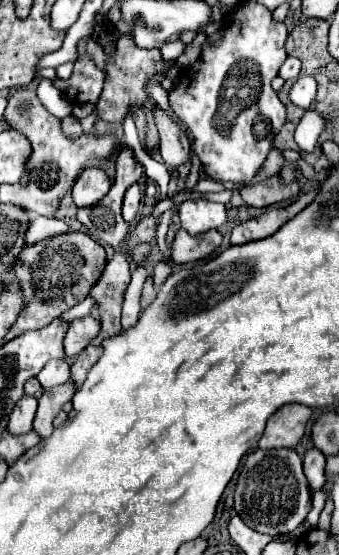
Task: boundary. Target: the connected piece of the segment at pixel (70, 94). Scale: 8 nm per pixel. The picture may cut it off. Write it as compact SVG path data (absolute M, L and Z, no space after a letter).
M77 60L75 70L69 80L53 80L53 86L61 90L69 100L77 98L81 92L85 92L85 102L97 102L99 94L103 90L105 72L99 70L91 60Z

